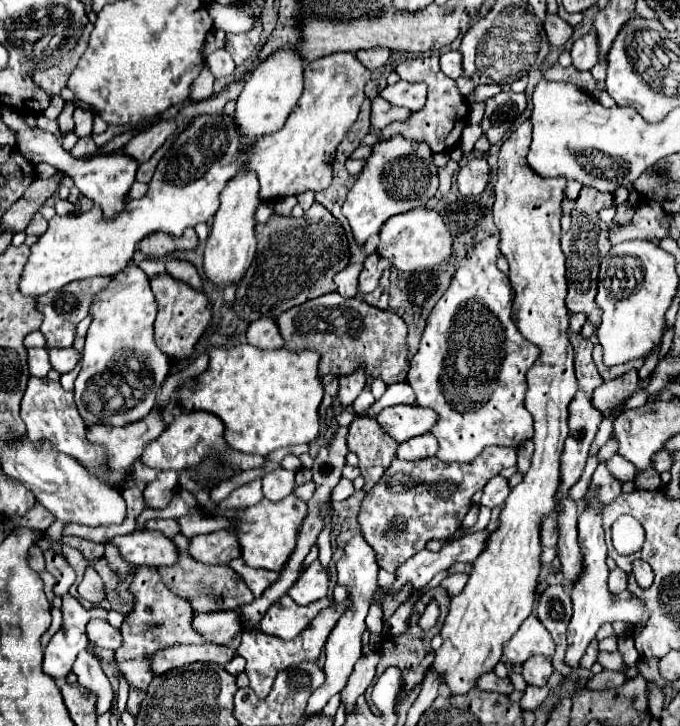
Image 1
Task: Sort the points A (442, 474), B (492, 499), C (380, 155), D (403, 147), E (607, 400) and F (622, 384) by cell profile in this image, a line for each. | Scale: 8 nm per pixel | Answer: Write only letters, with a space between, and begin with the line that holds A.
A
B
C D
E F

